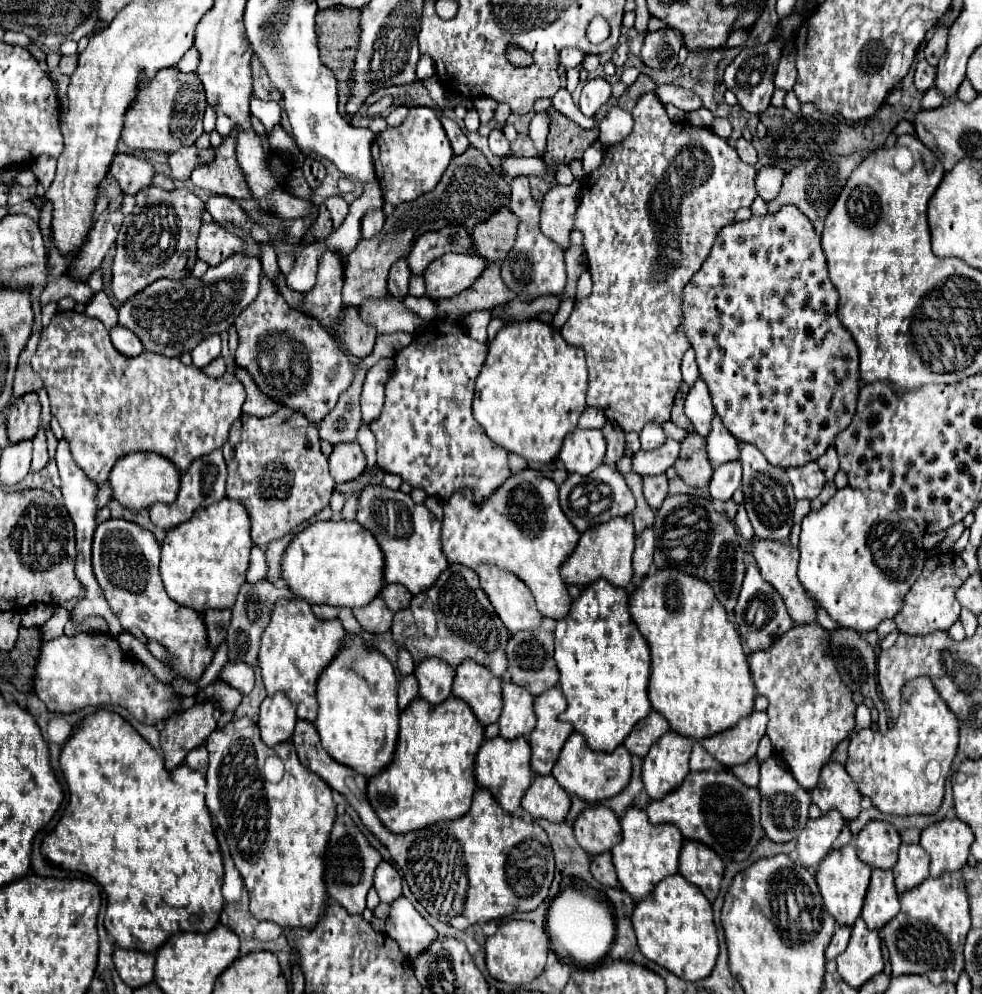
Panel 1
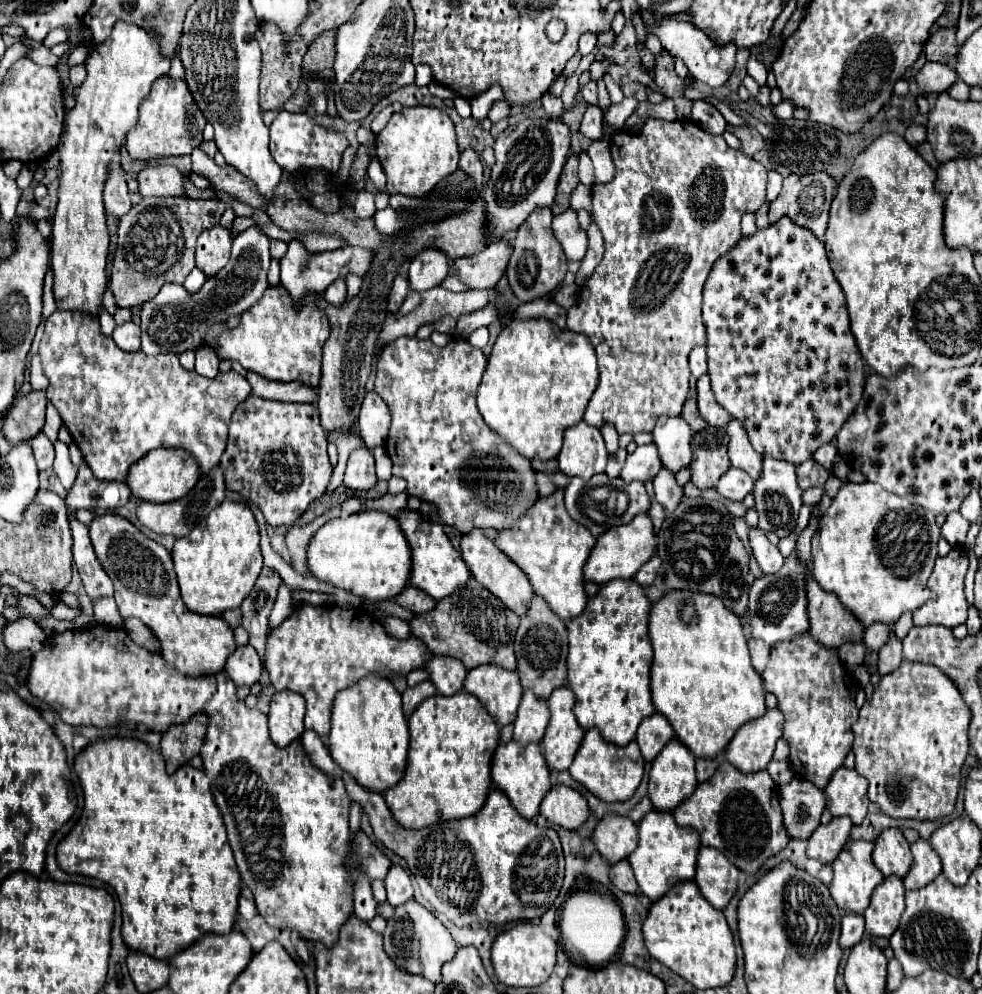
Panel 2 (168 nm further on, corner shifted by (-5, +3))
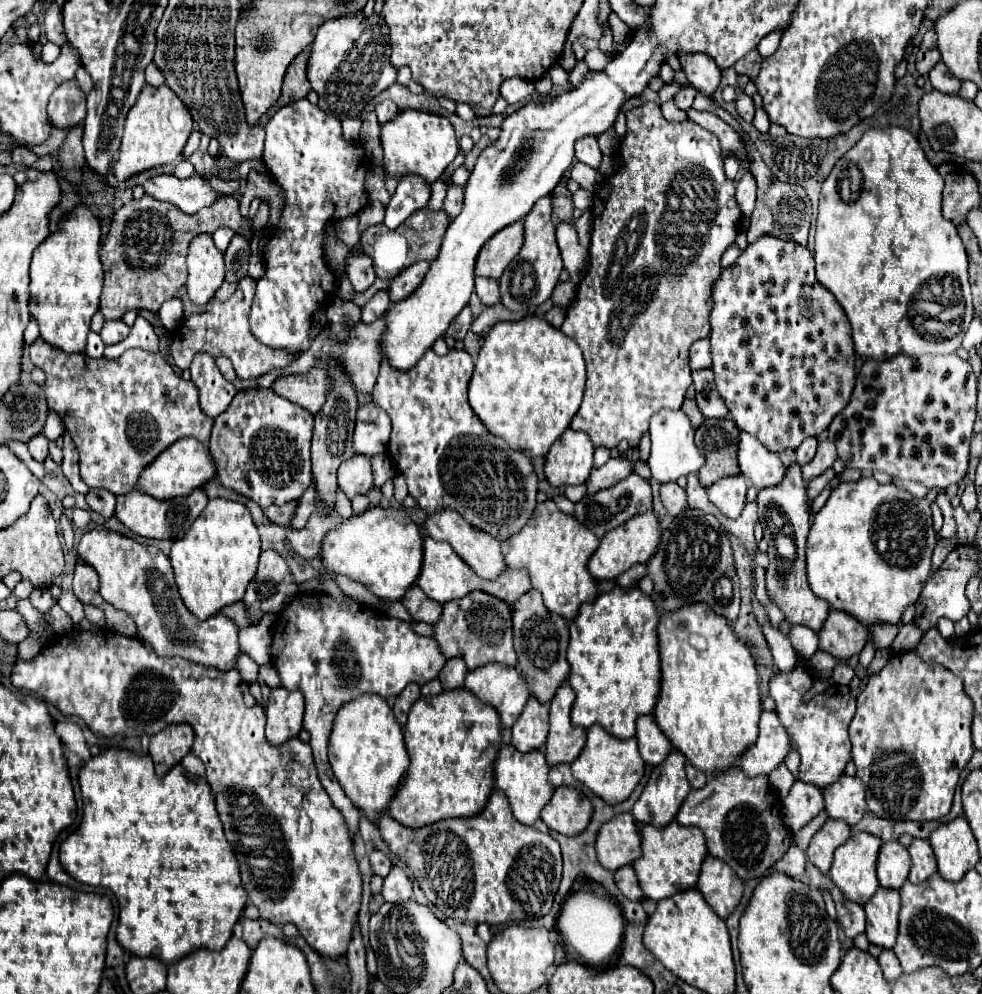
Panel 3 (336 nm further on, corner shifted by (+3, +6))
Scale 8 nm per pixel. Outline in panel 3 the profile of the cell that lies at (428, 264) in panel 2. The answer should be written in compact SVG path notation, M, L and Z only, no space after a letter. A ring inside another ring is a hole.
M418 261L414 265L410 265L410 269L404 269L398 277L394 277L394 281L390 281L390 289L388 289L390 301L398 303L398 301L410 297L418 289L422 279L426 277L428 267L430 267L430 263Z

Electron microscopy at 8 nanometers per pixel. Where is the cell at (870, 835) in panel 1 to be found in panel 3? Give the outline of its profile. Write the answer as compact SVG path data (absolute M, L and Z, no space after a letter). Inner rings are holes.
M898 841L882 843L876 869L882 887L900 889L902 883L908 879L908 871L910 871L910 855L906 847L902 847Z

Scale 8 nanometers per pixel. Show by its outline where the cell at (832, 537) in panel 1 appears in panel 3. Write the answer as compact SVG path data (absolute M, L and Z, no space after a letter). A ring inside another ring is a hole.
M860 477L852 483L840 483L828 497L826 505L814 515L806 541L808 581L810 589L818 593L830 607L846 611L862 625L876 621L898 623L904 609L918 601L922 585L930 573L932 549L936 543L936 531L932 529L930 503L916 499L908 491L894 485L882 485L874 477Z

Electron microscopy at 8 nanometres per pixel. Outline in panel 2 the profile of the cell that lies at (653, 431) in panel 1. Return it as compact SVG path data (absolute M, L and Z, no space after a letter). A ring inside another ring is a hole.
M662 416L652 432L662 466L672 474L692 464L692 430L682 416Z

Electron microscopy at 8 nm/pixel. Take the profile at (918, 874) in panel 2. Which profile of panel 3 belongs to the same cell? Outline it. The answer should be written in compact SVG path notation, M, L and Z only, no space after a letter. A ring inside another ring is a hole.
M912 839L908 853L912 857L912 869L908 875L910 883L922 883L936 873L936 857L926 839Z

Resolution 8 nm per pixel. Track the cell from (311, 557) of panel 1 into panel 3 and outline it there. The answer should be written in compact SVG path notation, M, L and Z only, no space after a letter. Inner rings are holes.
M370 507L360 515L344 519L340 527L332 527L326 533L320 545L320 559L328 573L346 575L384 601L398 601L418 577L422 533L404 509Z

